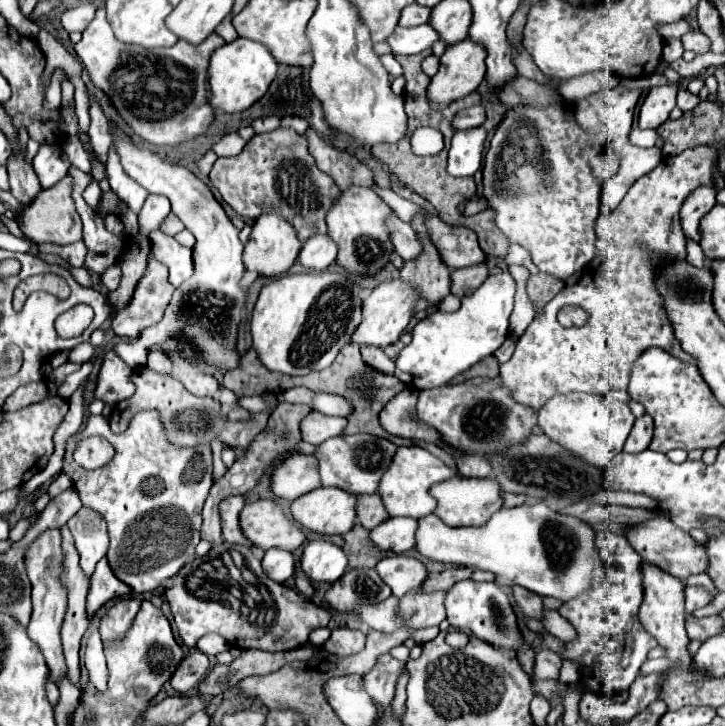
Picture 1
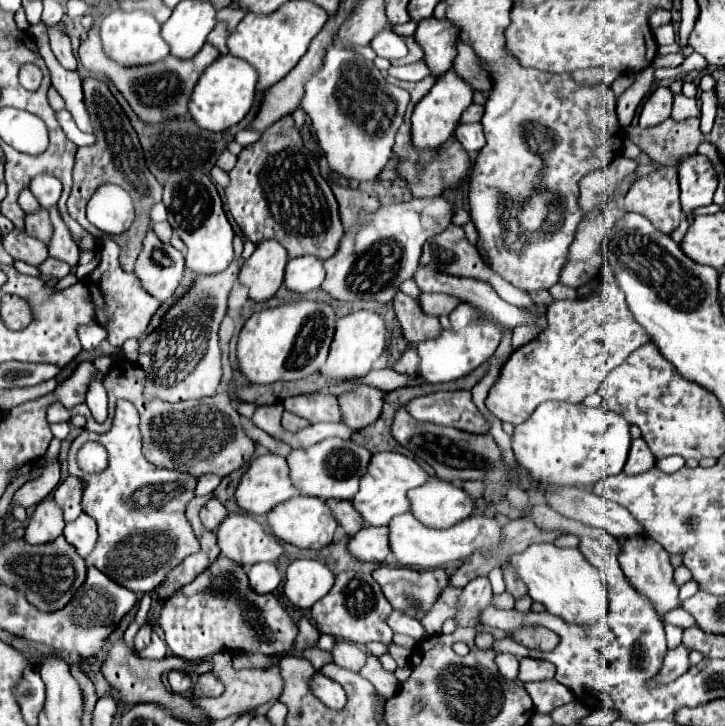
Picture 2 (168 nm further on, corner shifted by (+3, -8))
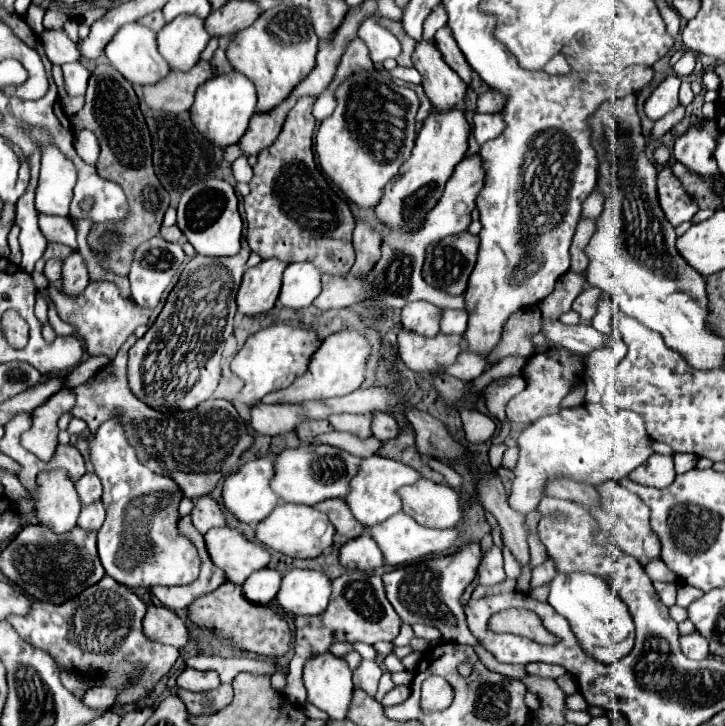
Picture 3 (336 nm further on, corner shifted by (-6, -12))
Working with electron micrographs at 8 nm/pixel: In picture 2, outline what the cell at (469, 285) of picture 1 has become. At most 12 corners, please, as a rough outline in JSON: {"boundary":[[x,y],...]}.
{"boundary":[[425,294],[421,310],[435,318],[447,314],[459,304],[447,294]]}

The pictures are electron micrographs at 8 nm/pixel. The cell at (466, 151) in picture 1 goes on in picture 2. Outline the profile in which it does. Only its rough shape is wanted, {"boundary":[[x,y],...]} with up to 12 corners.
{"boundary":[[459,124],[455,138],[465,150],[485,144],[481,124]]}

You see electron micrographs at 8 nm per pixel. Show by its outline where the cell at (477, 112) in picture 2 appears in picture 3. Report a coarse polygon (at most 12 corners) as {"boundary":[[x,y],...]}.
{"boundary":[[488,90],[478,96],[476,112],[500,112],[504,100]]}

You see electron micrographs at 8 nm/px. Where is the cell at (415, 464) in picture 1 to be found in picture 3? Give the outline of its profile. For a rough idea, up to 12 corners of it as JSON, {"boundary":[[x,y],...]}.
{"boundary":[[364,458],[346,504],[372,528],[402,512],[398,490],[422,476],[398,460]]}

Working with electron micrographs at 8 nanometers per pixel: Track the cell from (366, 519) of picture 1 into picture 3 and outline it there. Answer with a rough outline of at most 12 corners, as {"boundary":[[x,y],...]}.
{"boundary":[[338,498],[324,500],[314,508],[328,514],[336,532],[358,538],[366,530]]}

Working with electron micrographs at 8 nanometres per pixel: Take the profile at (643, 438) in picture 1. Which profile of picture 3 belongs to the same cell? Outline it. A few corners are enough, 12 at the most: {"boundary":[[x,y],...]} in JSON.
{"boundary":[[652,454],[630,472],[642,486],[666,488],[676,472],[672,456]]}

